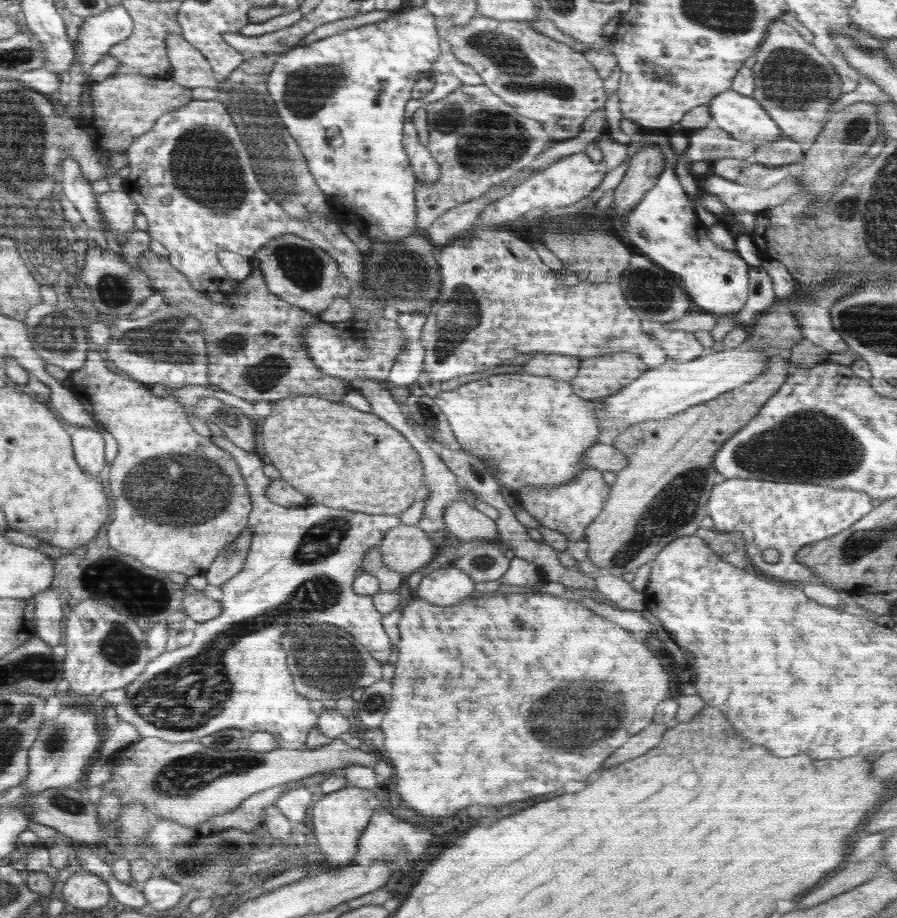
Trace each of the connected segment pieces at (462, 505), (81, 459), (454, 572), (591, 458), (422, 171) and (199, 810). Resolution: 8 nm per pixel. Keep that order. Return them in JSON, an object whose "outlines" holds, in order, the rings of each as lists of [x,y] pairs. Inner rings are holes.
{"outlines":[[[[461,499],[445,508],[444,522],[449,534],[460,540],[484,539],[486,542],[492,542],[497,534],[495,520]]],[[[72,426],[72,440],[76,462],[88,474],[104,474],[107,464],[104,454],[104,439],[96,428]]],[[[452,562],[426,575],[413,596],[436,606],[452,606],[474,595],[474,582]]],[[[604,440],[594,443],[592,448],[584,452],[581,462],[585,466],[598,469],[601,472],[615,472],[622,470],[628,464],[628,456],[614,448],[614,445]]],[[[406,119],[403,124],[403,139],[401,141],[418,184],[426,186],[436,184],[440,175],[439,164],[430,151],[420,144],[416,127],[410,119]]],[[[150,737],[140,740],[140,750],[134,750],[132,756],[115,764],[111,779],[100,788],[104,795],[118,793],[122,808],[138,802],[155,818],[169,818],[182,826],[198,826],[217,814],[240,807],[248,797],[269,788],[323,772],[345,770],[353,764],[368,766],[378,760],[378,753],[353,748],[337,738],[316,750],[288,750],[280,746],[270,752],[248,749],[216,752],[200,742],[170,744]]]]}

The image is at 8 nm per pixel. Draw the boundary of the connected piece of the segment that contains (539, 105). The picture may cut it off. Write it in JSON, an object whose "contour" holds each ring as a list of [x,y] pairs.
{"contour":[[[475,14],[469,22],[462,25],[436,18],[436,26],[439,38],[446,39],[452,46],[453,55],[476,70],[483,84],[496,93],[496,96],[500,96],[506,104],[514,106],[522,116],[537,120],[543,125],[552,143],[578,136],[583,124],[595,110],[603,108],[607,100],[603,79],[598,76],[596,68],[586,60],[582,52],[538,32],[529,25],[529,21],[500,21]]]}

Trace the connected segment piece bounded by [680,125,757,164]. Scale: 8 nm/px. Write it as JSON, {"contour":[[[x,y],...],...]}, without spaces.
{"contour":[[[711,125],[689,134],[688,148],[680,158],[683,155],[688,158],[685,164],[701,160],[747,159],[756,147],[754,143],[743,143],[724,129]]]}

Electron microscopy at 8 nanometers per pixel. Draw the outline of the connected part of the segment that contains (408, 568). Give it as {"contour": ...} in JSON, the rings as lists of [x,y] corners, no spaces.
{"contour":[[[417,524],[392,527],[379,544],[383,566],[408,577],[434,559],[436,545]]]}

